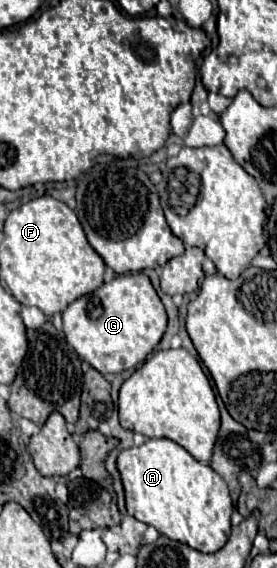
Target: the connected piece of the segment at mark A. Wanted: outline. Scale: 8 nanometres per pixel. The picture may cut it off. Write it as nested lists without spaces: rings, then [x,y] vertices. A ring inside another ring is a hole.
[[[151,438],[145,440],[141,446],[133,446],[121,452],[116,448],[107,457],[105,467],[113,478],[117,506],[122,514],[120,526],[124,536],[133,536],[136,532],[129,529],[138,528],[140,540],[148,528],[146,524],[149,524],[155,526],[163,536],[189,544],[199,552],[217,552],[225,546],[231,534],[233,512],[233,502],[227,484],[211,466],[197,462],[185,448],[181,448],[173,440]],[[117,468],[121,472],[121,477]]]

